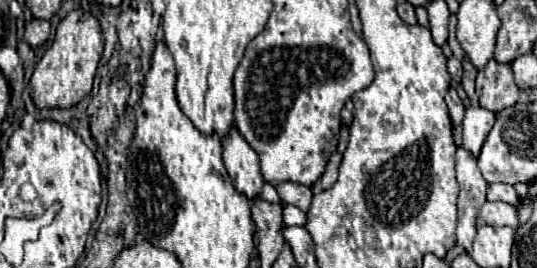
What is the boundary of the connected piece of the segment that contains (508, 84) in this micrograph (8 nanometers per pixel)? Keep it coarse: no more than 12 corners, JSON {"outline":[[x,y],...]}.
{"outline":[[490,60],[478,72],[480,106],[514,106],[520,90],[512,66]]}

